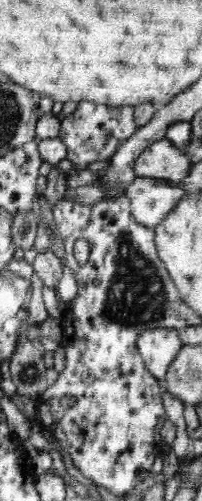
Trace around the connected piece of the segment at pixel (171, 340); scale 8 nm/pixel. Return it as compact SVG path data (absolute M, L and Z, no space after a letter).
M168 327L144 332L139 336L137 345L145 367L158 380L166 378L170 364L183 347L176 329Z

